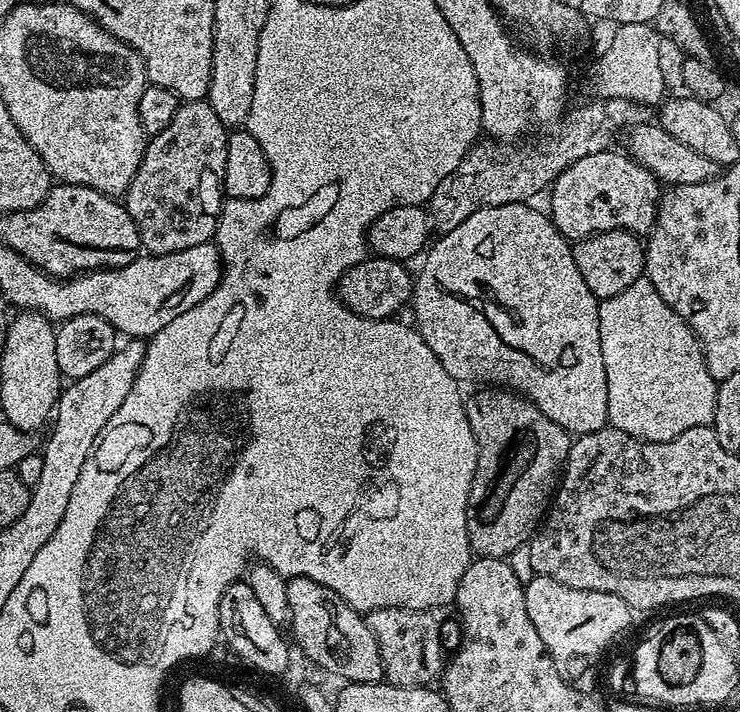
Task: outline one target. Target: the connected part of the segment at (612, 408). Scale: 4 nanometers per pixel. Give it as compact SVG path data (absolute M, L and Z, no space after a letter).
M642 278L599 305L611 427L640 440L666 442L682 430L711 425L718 382L706 370L704 351L690 326L662 302L652 283Z

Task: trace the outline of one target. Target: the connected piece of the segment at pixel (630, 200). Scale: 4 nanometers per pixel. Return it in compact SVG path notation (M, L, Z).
M609 150L598 154L586 154L586 158L578 158L574 166L566 166L562 174L552 181L550 195L552 195L552 208L550 215L554 226L569 242L587 240L589 236L597 236L600 232L610 230L626 230L637 234L651 232L656 221L656 211L660 205L662 185L646 166L642 166L637 160L623 151Z

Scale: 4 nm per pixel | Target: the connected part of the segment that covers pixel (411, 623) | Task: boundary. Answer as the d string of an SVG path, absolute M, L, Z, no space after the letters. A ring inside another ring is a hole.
M379 608L367 613L370 634L374 634L378 654L382 654L387 683L403 688L427 688L441 679L446 663L444 640L440 637L444 614L444 608Z

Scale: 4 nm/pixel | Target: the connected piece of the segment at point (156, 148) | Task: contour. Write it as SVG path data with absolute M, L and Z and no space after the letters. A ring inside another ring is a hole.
M207 99L186 100L174 114L170 126L162 134L151 137L144 145L144 157L130 182L122 203L128 209L134 226L138 226L140 246L153 256L174 254L178 250L190 250L190 246L202 246L215 237L216 223L220 220L220 208L226 199L224 171L226 170L226 146L229 129L218 122L218 114L208 105Z

